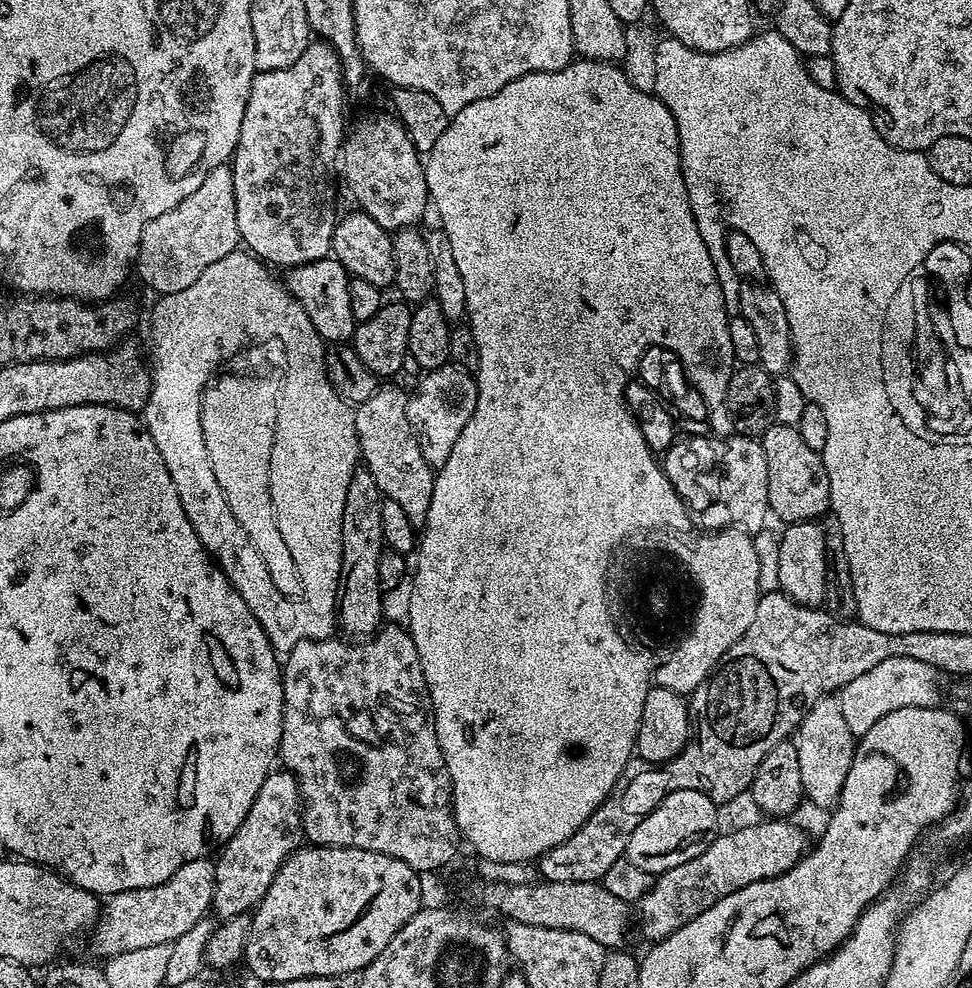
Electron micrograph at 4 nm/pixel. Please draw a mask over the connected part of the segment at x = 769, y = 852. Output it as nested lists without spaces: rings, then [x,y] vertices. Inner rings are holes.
[[[764,818],[761,819],[759,824],[754,826],[746,826],[745,828],[732,828],[725,831],[723,834],[717,835],[714,842],[710,842],[710,846],[706,846],[706,850],[702,850],[702,854],[698,854],[698,858],[690,858],[690,862],[682,862],[682,866],[674,866],[670,870],[659,873],[653,879],[652,889],[641,898],[638,905],[638,911],[640,911],[640,932],[648,939],[648,942],[659,942],[665,940],[671,932],[678,930],[682,926],[686,926],[686,922],[690,922],[694,918],[698,918],[698,914],[702,914],[706,910],[710,910],[710,906],[714,906],[714,902],[718,902],[722,898],[726,898],[730,894],[734,894],[738,890],[742,890],[746,886],[750,886],[754,882],[762,882],[763,880],[769,880],[775,876],[781,876],[786,874],[792,867],[797,864],[803,856],[809,851],[810,840],[808,844],[808,836],[799,828],[796,824],[791,824],[793,821],[788,818]]]

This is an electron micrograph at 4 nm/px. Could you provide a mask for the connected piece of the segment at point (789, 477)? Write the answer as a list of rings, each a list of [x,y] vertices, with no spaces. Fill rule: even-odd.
[[[774,422],[759,437],[762,450],[766,450],[766,482],[768,507],[771,515],[781,520],[781,525],[807,524],[829,515],[830,478],[826,474],[824,457],[810,450],[796,427]]]

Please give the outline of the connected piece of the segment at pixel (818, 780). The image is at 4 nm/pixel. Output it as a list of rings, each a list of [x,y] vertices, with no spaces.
[[[835,695],[824,696],[814,702],[812,709],[806,713],[794,736],[794,743],[798,750],[798,770],[802,770],[802,786],[807,803],[817,804],[820,808],[831,809],[840,801],[840,791],[846,782],[846,774],[850,774],[852,759],[856,753],[857,741],[852,740],[853,725],[846,718],[842,718],[840,701]]]

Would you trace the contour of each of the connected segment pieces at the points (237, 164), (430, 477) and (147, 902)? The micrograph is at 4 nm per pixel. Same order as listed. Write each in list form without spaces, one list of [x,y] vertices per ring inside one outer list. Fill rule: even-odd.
[[[309,42],[306,50],[288,68],[257,72],[250,86],[250,98],[246,102],[246,114],[242,114],[242,130],[236,143],[236,150],[232,153],[230,167],[234,178],[234,206],[238,210],[238,230],[243,247],[253,256],[259,258],[265,265],[282,264],[283,269],[296,268],[300,264],[309,264],[315,260],[325,259],[332,250],[332,229],[335,228],[337,217],[332,216],[332,208],[328,205],[328,175],[332,167],[337,167],[342,156],[342,145],[346,135],[344,124],[344,72],[340,69],[340,59],[335,50],[323,42]]]
[[[396,382],[381,383],[374,394],[355,409],[360,455],[363,467],[374,478],[381,497],[398,502],[412,524],[423,526],[430,510],[436,478],[433,468],[426,458],[422,458],[418,438],[410,426],[410,418],[406,418],[409,393],[392,383]]]
[[[205,858],[186,862],[186,866],[158,886],[126,890],[107,897],[90,929],[89,954],[107,958],[126,954],[130,950],[143,950],[146,946],[172,945],[186,930],[209,915],[215,885],[216,865]]]

